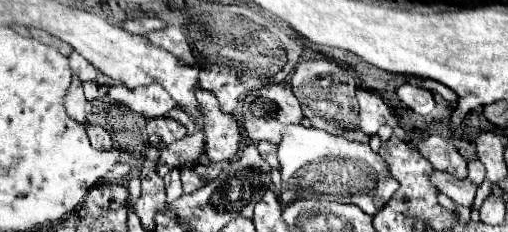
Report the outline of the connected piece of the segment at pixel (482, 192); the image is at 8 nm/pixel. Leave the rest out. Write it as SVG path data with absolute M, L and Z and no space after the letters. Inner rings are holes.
M486 179L481 184L481 187L478 187L476 196L475 196L475 199L473 202L473 206L477 210L480 209L481 204L483 203L483 200L485 200L485 198L487 198L487 196L489 196L491 194L491 190L492 190L491 185L492 185L492 183Z

